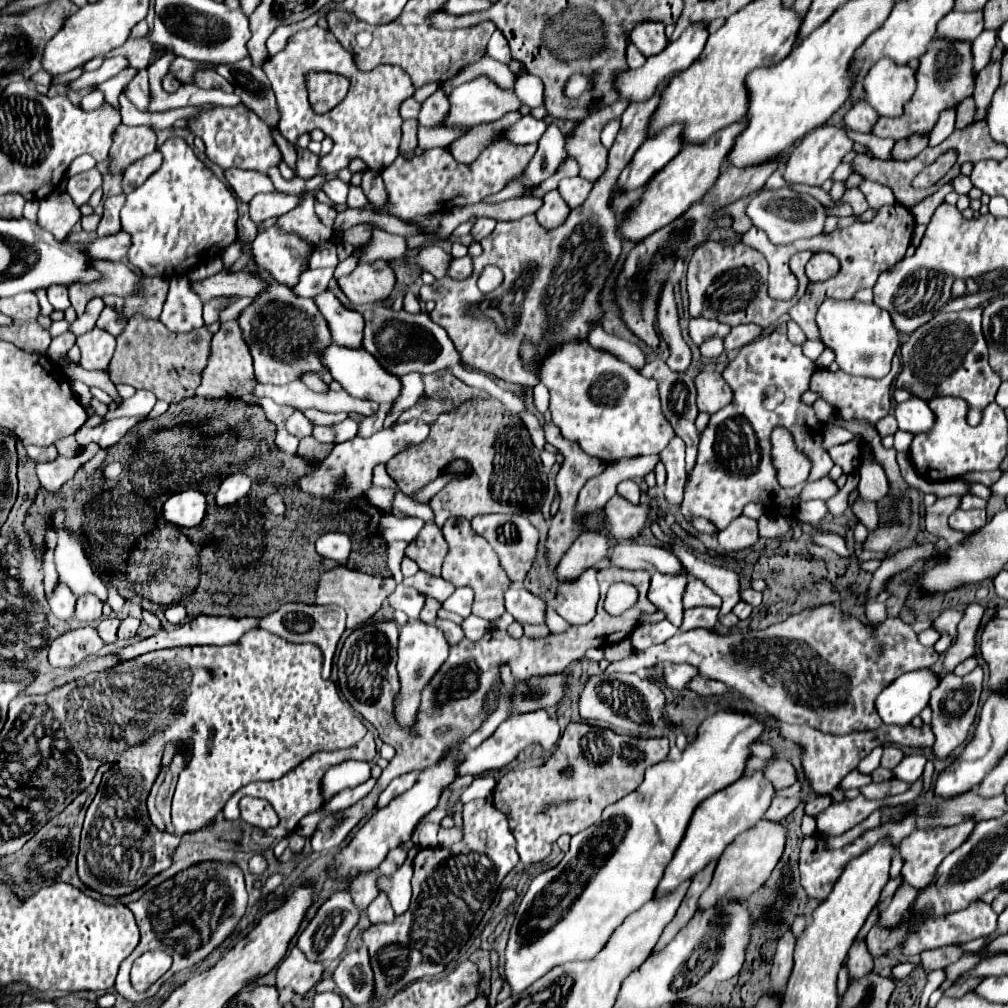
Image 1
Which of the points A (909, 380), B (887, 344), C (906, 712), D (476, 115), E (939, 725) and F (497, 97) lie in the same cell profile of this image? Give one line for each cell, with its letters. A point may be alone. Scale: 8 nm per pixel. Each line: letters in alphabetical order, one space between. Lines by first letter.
A
B
C
D F
E

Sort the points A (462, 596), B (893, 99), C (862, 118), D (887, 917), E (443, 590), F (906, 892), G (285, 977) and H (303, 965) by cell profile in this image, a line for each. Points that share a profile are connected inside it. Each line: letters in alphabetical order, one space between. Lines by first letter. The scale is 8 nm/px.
A
B
C
D F
E
G H

